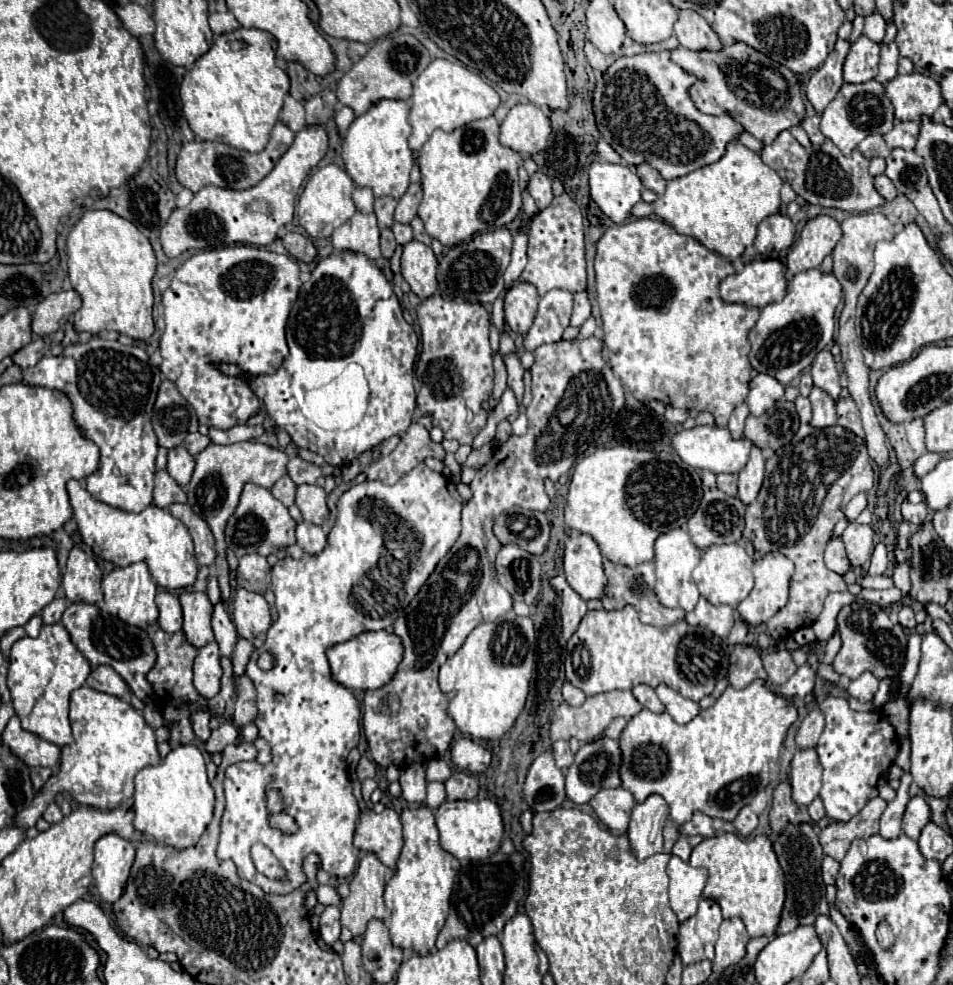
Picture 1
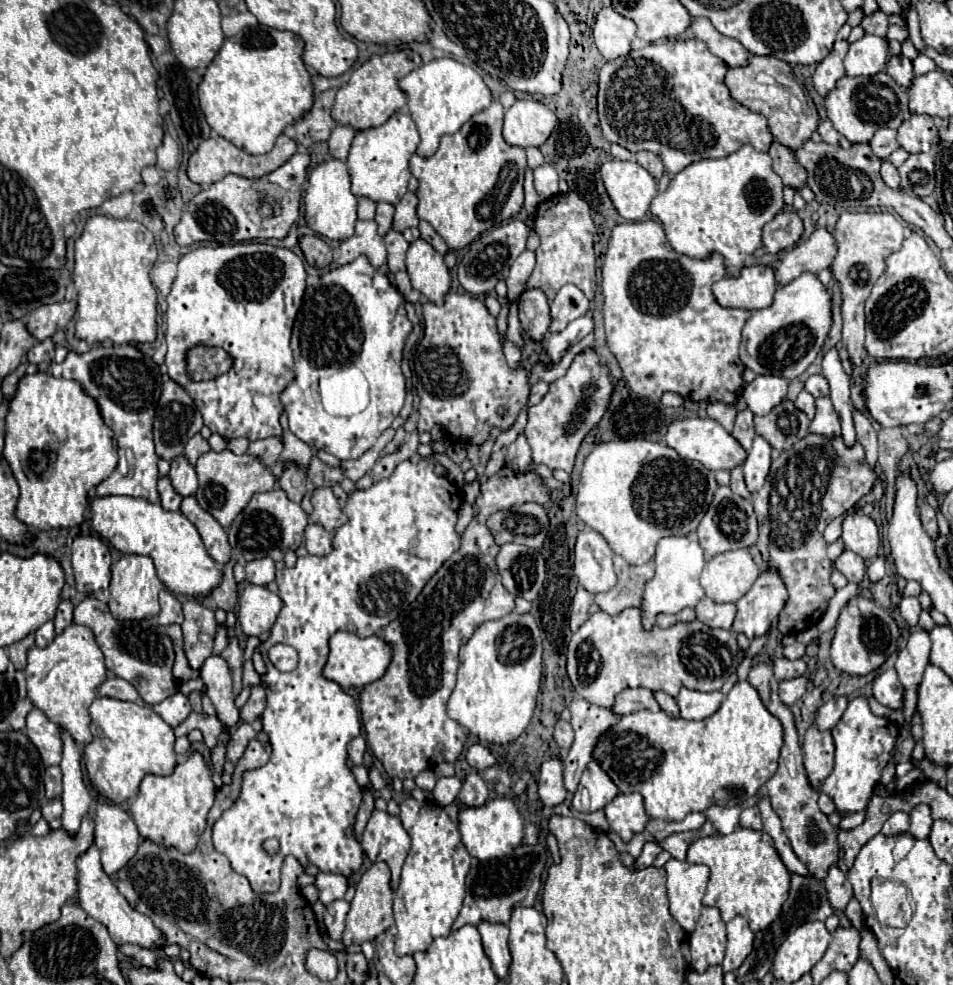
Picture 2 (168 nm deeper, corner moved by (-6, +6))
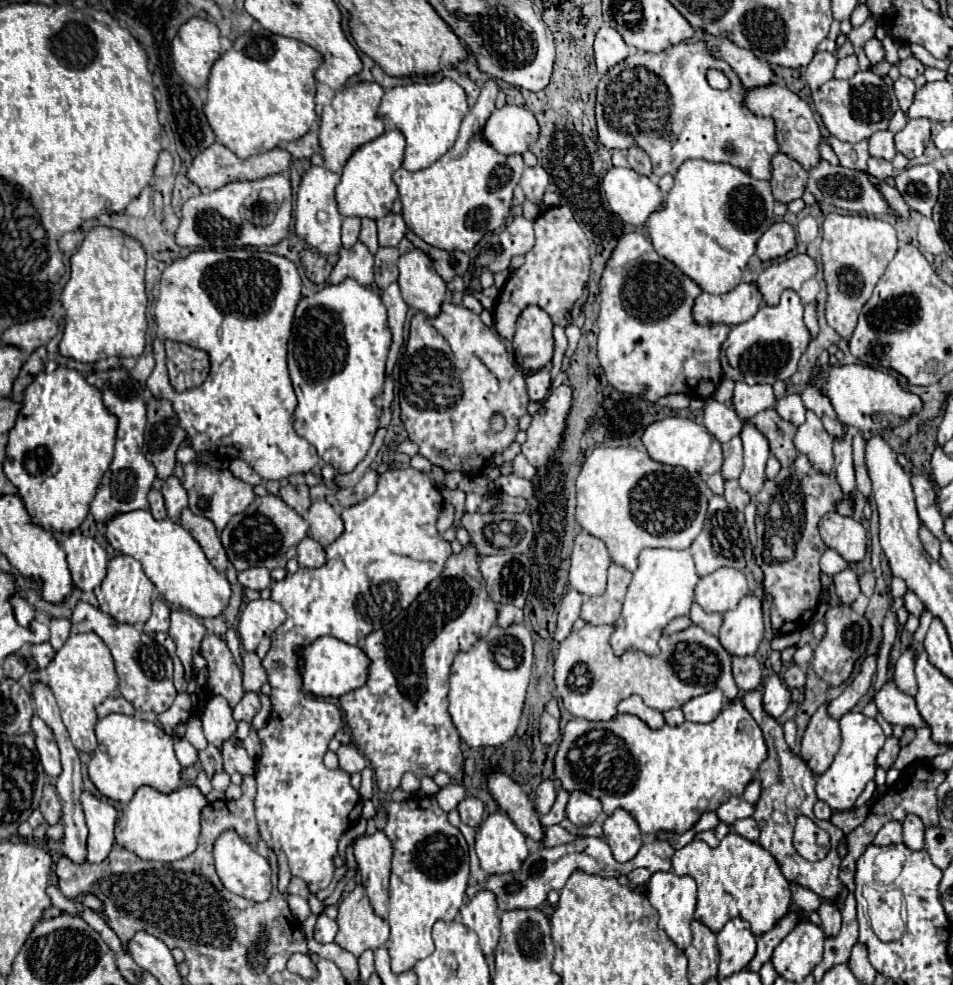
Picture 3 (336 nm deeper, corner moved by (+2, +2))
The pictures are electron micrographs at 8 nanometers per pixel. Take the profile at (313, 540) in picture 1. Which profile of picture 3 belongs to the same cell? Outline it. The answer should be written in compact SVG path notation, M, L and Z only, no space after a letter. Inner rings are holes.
M306 537L304 541L300 541L298 545L298 563L300 567L308 567L308 569L316 569L316 567L322 567L326 561L326 555L324 555L324 547Z

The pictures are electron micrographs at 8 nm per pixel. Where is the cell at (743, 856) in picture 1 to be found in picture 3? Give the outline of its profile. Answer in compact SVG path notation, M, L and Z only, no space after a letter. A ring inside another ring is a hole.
M730 831L714 849L700 839L678 849L672 857L672 869L676 875L690 875L696 881L698 903L694 919L714 933L718 933L726 921L742 917L752 925L756 937L764 935L790 911L792 905L790 883L780 873L776 859L764 847L734 831Z

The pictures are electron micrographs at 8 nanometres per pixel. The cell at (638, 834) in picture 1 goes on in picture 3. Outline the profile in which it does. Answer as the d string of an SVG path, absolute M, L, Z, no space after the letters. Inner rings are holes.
M634 869L632 873L628 873L628 879L630 879L630 889L634 891L636 887L642 887L642 885L648 885L652 873L648 869Z

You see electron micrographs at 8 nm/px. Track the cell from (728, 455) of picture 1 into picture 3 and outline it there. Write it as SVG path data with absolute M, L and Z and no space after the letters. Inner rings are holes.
M666 417L662 421L650 423L642 433L642 445L646 447L648 455L654 461L672 467L684 467L704 477L720 471L724 461L720 441L716 441L716 437L712 437L704 425L698 425L696 421L682 419L682 417Z

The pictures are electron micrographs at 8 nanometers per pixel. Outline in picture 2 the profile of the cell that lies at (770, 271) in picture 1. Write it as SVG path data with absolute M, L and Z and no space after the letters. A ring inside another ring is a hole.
M770 265L742 267L738 277L726 275L712 287L716 301L724 307L764 309L770 307L776 293L776 277Z

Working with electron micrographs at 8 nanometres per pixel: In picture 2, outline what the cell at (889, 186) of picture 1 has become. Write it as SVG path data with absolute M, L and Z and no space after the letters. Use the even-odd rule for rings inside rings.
M884 161L884 163L882 163L882 169L880 169L880 175L882 175L882 179L884 179L884 183L886 183L888 187L898 189L900 177L898 177L898 171L896 171L896 167L894 167L892 163Z

